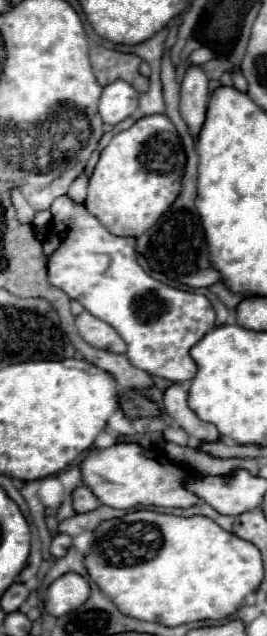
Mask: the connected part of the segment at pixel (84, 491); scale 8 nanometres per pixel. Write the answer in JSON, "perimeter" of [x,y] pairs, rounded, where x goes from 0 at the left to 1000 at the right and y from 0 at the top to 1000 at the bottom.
{"perimeter":[[[303,763],[281,769],[281,778],[273,778],[273,797],[288,807],[326,807],[326,803],[348,803],[378,794],[378,788],[341,775],[333,766]]]}

